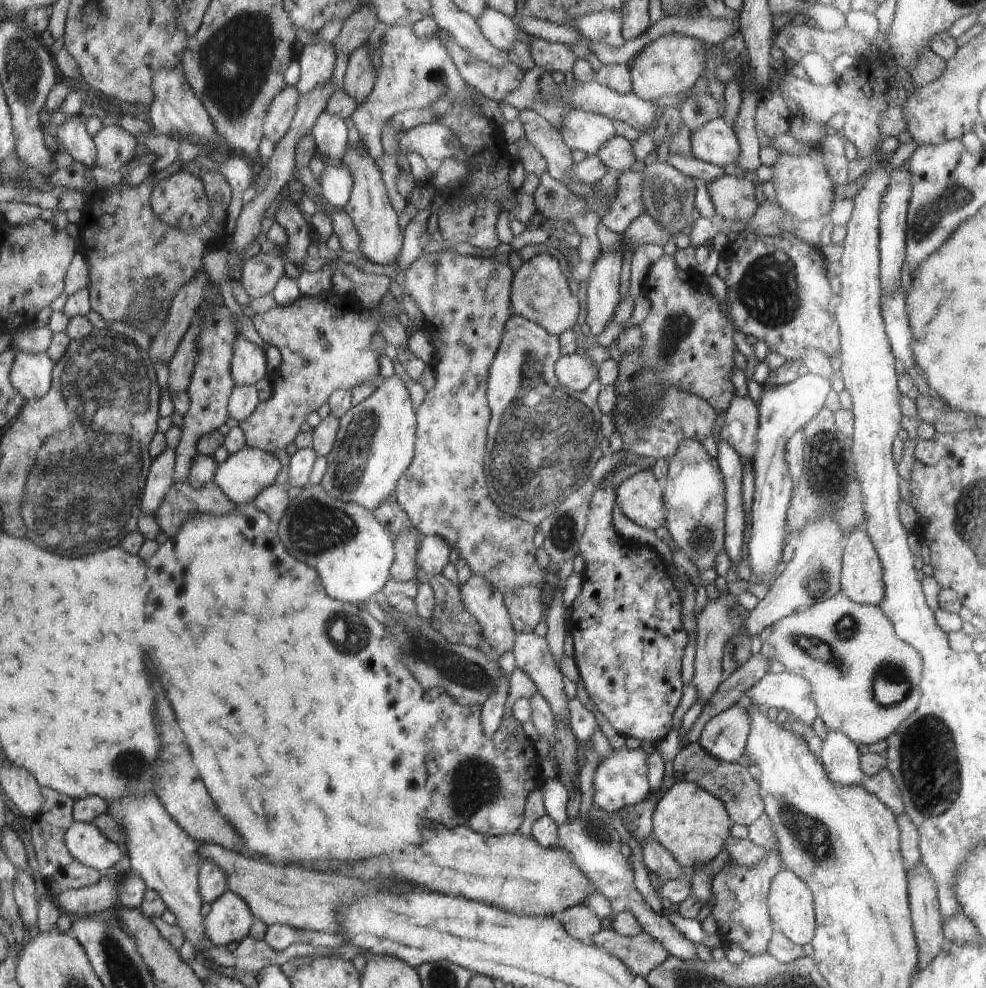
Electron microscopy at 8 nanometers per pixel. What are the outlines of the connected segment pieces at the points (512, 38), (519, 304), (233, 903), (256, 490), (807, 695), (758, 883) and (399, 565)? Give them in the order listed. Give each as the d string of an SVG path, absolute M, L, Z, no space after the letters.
M487 7L477 22L484 37L488 38L494 47L506 53L514 49L520 29L513 18Z
M547 251L528 253L522 266L516 270L515 283L512 288L512 311L515 315L526 317L527 320L542 326L547 332L560 336L562 332L572 329L578 320L578 298L572 296L558 260Z
M231 889L213 905L207 918L212 941L219 947L242 943L254 922L248 902Z
M244 447L219 464L215 481L235 504L254 502L263 488L276 481L283 468L280 461L264 449Z
M791 671L766 673L762 680L742 694L739 704L742 707L754 704L763 709L784 709L807 725L812 725L818 716L812 684L806 677Z
M774 846L767 849L766 858L754 864L752 868L742 867L728 861L712 879L713 909L711 913L718 923L720 935L740 944L747 954L763 955L770 946L774 934L774 922L771 920L767 899L770 898L770 886L774 878L784 868L779 852Z
M410 527L404 532L396 535L395 549L396 558L394 566L391 568L392 578L400 582L416 579L415 560L419 540L417 537L420 532L415 533Z

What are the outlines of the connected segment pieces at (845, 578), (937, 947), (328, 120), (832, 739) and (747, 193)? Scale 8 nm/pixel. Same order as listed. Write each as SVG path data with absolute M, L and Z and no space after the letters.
M864 528L851 529L845 535L843 566L841 569L842 594L857 604L879 606L886 598L883 566L876 553L874 542Z
M920 861L909 873L912 920L919 943L920 970L924 970L943 948L945 937L934 875Z
M322 112L318 120L312 124L311 134L314 138L318 153L328 160L343 160L348 154L348 128L342 122L342 118Z
M827 730L820 760L824 762L824 769L833 782L846 787L862 784L862 776L865 774L860 769L860 756L858 746L842 732Z
M722 176L708 183L707 187L716 212L726 220L748 220L758 208L758 202L754 198L754 184L745 177Z

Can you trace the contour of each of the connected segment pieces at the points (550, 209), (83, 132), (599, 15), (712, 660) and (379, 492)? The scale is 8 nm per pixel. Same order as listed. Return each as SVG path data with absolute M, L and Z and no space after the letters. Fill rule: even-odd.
M548 170L542 174L540 179L540 186L536 188L533 198L535 199L537 213L540 216L544 216L548 223L553 221L567 221L572 222L576 227L576 231L582 236L580 246L578 247L578 256L580 262L584 262L591 267L596 264L596 260L600 258L602 254L601 245L597 238L597 230L599 223L599 215L596 212L592 212L588 208L587 201L582 200L577 195L574 195L561 181L552 178L548 173Z
M72 118L57 127L55 136L75 161L94 168L99 151L95 137L90 136L86 123L84 119Z
M602 10L602 12L590 12L586 16L580 16L576 20L576 29L582 32L586 38L604 42L608 46L623 46L625 44L622 35L624 26L624 14L622 10Z
M726 592L720 598L708 599L706 606L697 616L696 658L694 660L692 684L698 692L697 701L704 705L712 700L712 694L716 694L718 686L726 679L722 669L724 647L728 644L728 640L740 630L743 623L742 614L738 612L736 605L735 596Z
M395 374L388 378L383 378L383 381L377 385L375 391L365 398L361 403L357 405L352 405L341 417L339 417L339 432L336 435L334 450L328 454L327 457L327 468L326 472L321 481L322 488L327 489L327 492L332 498L337 498L346 502L356 503L364 508L371 509L372 512L376 507L382 506L388 498L388 494L394 490L396 482L399 482L400 478L406 474L406 470L411 466L414 460L414 430L418 430L416 426L416 419L418 416L414 416L414 408L412 408L412 402L410 402L410 394L408 394L408 388L406 384L402 384L402 379Z

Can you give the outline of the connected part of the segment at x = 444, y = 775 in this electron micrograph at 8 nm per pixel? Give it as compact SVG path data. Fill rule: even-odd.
M428 688L425 691L426 698L430 696L430 700L446 700L446 714L436 714L434 716L434 721L430 723L431 731L429 734L429 739L426 740L426 766L428 766L428 792L430 792L430 806L428 806L428 814L432 816L434 823L440 823L446 828L456 828L457 826L468 826L468 828L475 829L476 832L490 834L490 836L506 836L506 834L514 834L520 828L520 824L523 821L524 804L526 804L526 798L532 794L532 790L536 788L541 788L543 783L542 776L542 764L541 758L535 749L535 744L532 742L526 734L523 732L523 726L518 724L518 720L514 718L513 714L504 715L498 730L488 736L486 730L483 729L482 720L482 706L470 706L460 705L454 697L449 696L446 690L442 688Z

